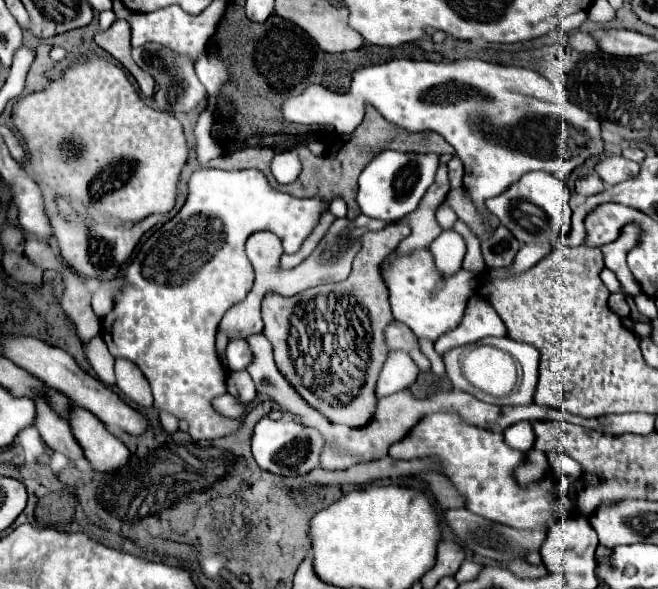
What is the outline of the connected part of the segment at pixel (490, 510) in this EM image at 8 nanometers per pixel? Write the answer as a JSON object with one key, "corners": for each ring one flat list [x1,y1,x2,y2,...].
{"corners":[[436,411,420,419,402,441,390,447,390,457,438,457,442,461,442,473,458,487,466,509,514,529,548,529,556,525,556,521,562,519,562,497,570,493,570,485,554,471,534,483,520,485,514,479,514,471,526,461,526,453,508,447,504,433,466,423,460,415,454,415,454,411]]}

